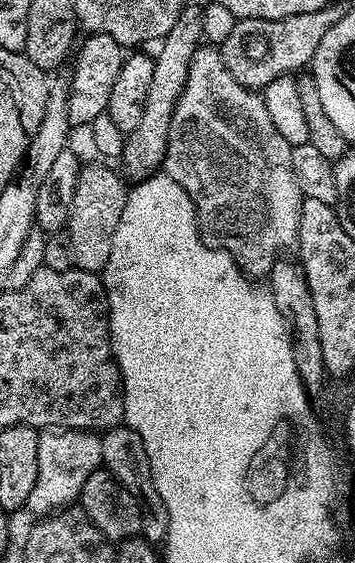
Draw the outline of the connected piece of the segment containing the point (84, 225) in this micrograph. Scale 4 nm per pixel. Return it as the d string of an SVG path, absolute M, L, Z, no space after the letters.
M95 161L81 166L78 173L78 185L74 185L74 205L70 205L67 233L74 249L74 261L81 271L103 272L106 261L110 261L110 245L114 245L114 229L118 229L118 217L122 217L122 209L126 205L129 188L124 187L125 180L119 170L111 171L111 166Z

